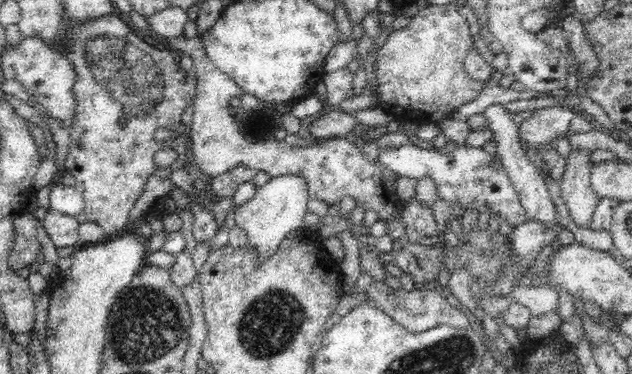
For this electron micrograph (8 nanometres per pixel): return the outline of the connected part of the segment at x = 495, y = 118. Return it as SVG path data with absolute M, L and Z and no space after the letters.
M495 103L482 113L488 120L488 128L493 133L494 141L497 143L499 156L503 156L503 166L505 166L511 182L514 183L515 190L521 196L521 204L527 213L528 221L536 221L538 224L544 224L548 228L554 228L556 222L559 222L559 215L556 206L548 194L548 188L544 183L544 179L538 175L536 166L525 156L525 151L519 143L519 127L514 123L512 114L504 107L504 105Z

